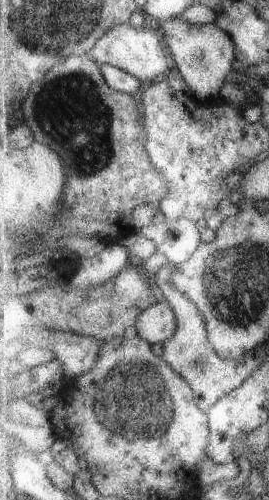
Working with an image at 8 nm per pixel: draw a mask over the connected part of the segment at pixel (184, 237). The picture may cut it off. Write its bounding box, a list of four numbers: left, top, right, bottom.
[138,210,202,266]

